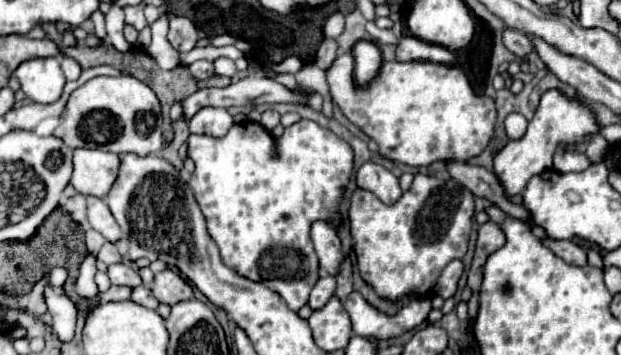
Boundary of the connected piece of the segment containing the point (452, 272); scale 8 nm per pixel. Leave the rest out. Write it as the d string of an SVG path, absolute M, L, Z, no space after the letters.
M452 260L448 262L448 266L442 270L438 282L436 282L436 288L434 288L434 294L442 296L442 298L450 298L456 294L458 290L458 280L462 278L464 274L464 264L462 260Z

